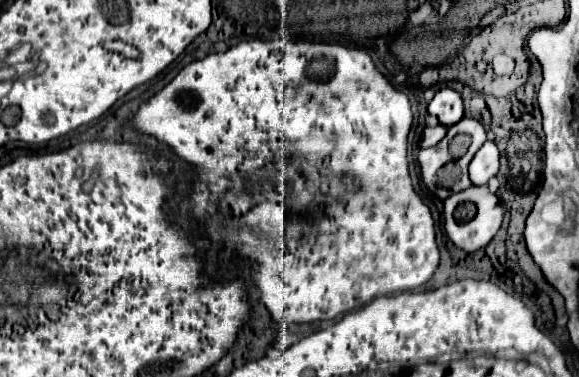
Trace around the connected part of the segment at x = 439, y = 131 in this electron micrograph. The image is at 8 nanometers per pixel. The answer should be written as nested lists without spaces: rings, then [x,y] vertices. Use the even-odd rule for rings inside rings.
[[[433,126],[433,128],[425,128],[423,130],[423,138],[421,138],[421,142],[419,142],[419,148],[429,148],[429,146],[435,146],[443,136],[445,136],[445,132],[447,132],[447,128],[445,126]]]

